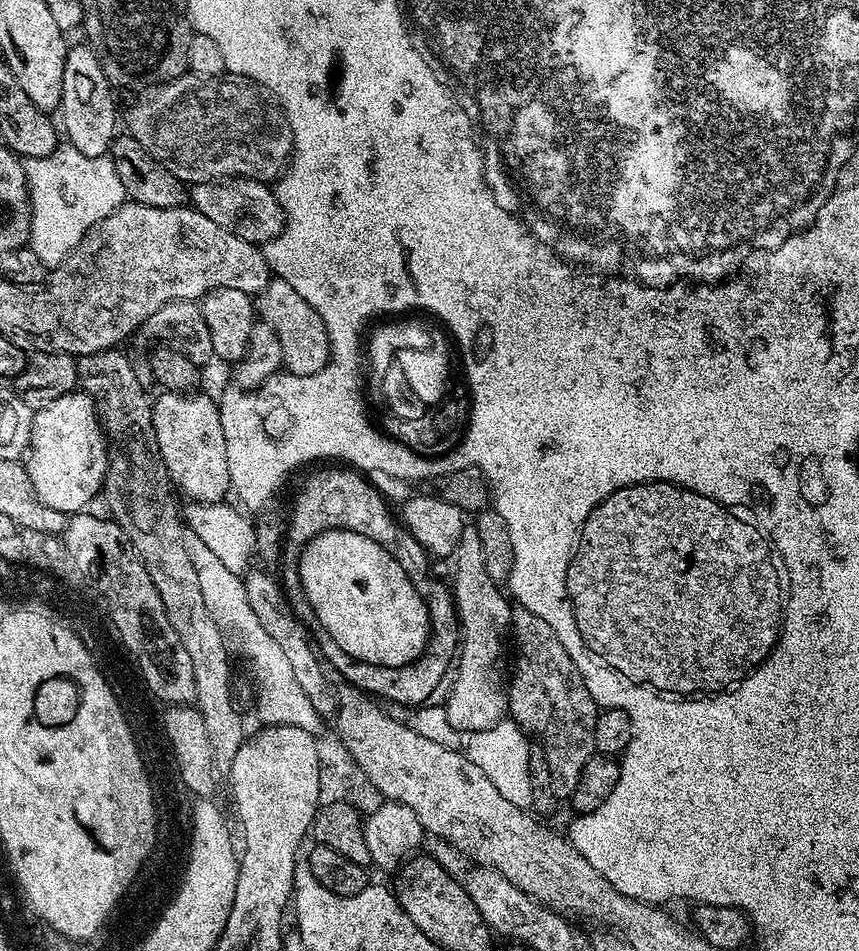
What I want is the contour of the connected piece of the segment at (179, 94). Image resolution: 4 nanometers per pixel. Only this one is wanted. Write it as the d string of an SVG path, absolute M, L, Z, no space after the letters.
M185 74L176 80L171 80L169 84L153 87L147 94L141 95L144 97L137 104L129 106L127 131L151 156L158 158L158 162L162 162L162 166L166 166L166 170L170 170L170 174L174 174L188 186L224 182L229 178L256 180L260 184L266 185L271 185L273 182L279 180L284 175L292 159L292 131L288 125L287 118L284 116L284 109L280 107L280 103L276 100L275 96L267 88L254 83L253 80L245 80L243 78L209 79L207 81L208 92L204 92L204 84L205 81L201 77Z

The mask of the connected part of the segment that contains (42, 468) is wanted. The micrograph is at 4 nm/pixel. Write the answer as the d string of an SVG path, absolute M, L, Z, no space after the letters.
M72 391L34 412L23 465L34 494L50 510L75 514L101 495L108 469L108 441L100 427L96 403L87 392Z

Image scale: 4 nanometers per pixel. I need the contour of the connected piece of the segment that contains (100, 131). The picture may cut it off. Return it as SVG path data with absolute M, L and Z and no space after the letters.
M71 45L63 66L63 96L60 99L62 130L68 136L67 143L87 160L103 159L111 149L116 129L116 104L113 89L100 66L100 58L91 45Z

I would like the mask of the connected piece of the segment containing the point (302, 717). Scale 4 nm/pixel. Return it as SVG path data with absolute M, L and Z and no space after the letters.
M191 534L186 535L186 555L198 573L198 586L202 590L202 599L206 602L206 610L210 610L210 618L219 626L225 637L240 651L242 659L248 663L248 672L256 683L256 716L264 726L281 724L282 726L298 726L302 730L316 734L319 733L321 716L316 713L310 698L302 694L302 686L294 679L290 662L286 653L266 634L262 622L258 622L250 601L246 599L246 586L242 576L231 570L226 570L209 547L201 538Z

